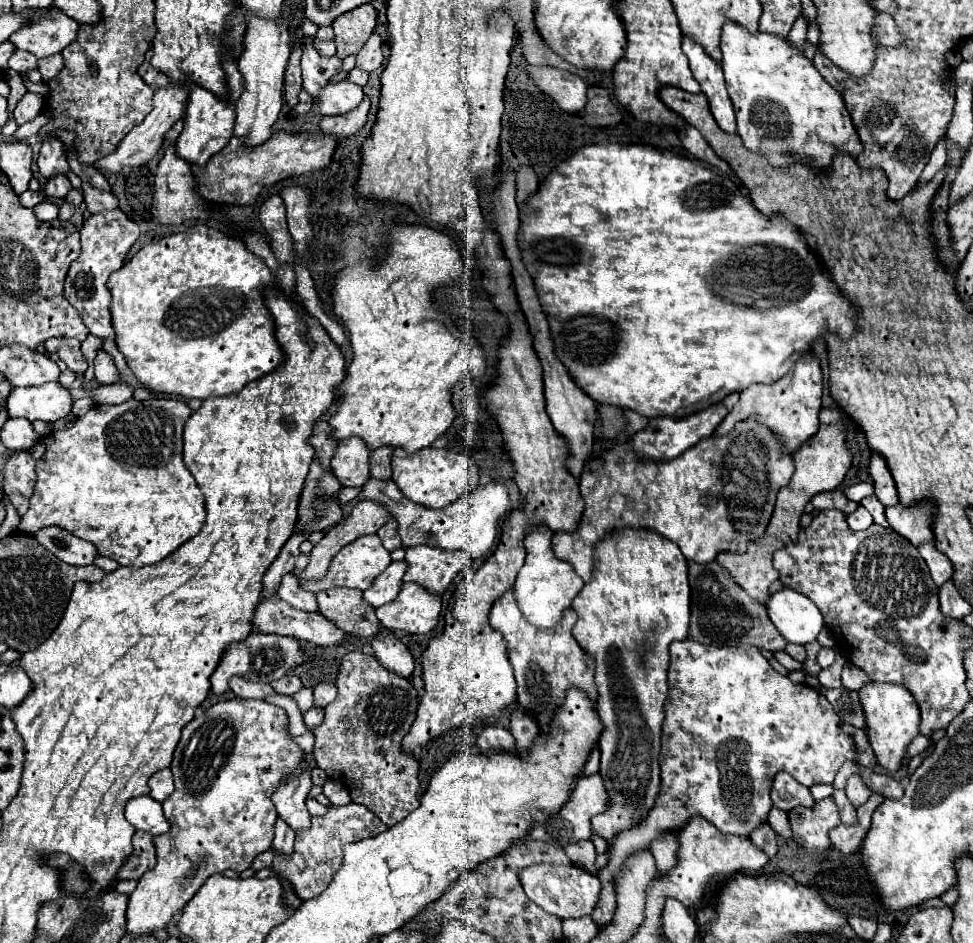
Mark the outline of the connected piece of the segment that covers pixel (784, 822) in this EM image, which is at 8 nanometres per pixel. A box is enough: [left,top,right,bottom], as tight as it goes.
[769,807,791,839]

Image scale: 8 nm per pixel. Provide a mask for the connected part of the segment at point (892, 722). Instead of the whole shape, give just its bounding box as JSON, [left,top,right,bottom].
[859,681,919,773]

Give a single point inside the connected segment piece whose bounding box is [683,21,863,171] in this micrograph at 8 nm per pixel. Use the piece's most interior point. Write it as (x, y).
(785, 109)

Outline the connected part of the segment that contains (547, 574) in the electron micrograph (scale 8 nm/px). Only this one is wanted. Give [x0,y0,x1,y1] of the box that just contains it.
[513,527,583,629]

